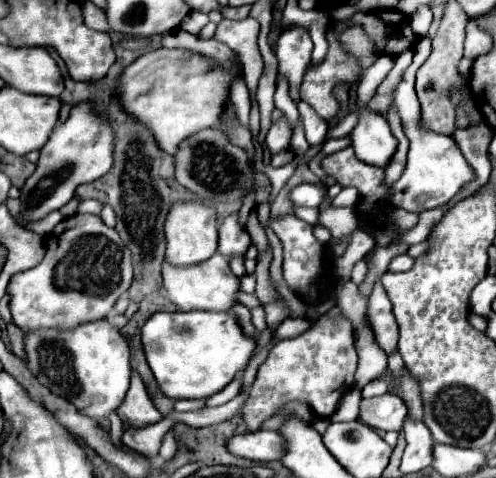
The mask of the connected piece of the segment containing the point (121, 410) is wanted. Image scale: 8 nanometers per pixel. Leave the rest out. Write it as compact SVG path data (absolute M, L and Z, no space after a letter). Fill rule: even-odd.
M132 371L132 383L130 383L130 389L128 389L122 405L118 407L118 417L120 417L124 429L154 425L162 419L160 411L154 407L152 399L146 393L146 387L136 371Z

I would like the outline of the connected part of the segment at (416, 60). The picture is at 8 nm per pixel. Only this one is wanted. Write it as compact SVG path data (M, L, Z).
M421 37L419 40L422 41L418 41L414 46L412 65L404 71L398 87L392 93L392 107L400 115L402 131L410 141L410 151L408 151L408 163L406 163L402 177L392 185L390 199L394 205L404 207L406 211L412 211L412 213L422 213L426 209L434 209L436 205L444 205L460 191L460 187L466 181L470 181L474 177L474 171L464 161L464 157L452 137L446 137L436 131L426 131L420 125L420 103L418 103L416 91L414 91L414 75L416 75L418 67L421 67L426 61L432 47L431 41L428 41L429 38Z

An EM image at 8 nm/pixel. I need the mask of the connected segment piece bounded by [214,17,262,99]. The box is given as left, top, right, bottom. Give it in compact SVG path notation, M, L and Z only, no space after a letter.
M248 17L244 21L222 19L222 23L218 23L218 31L214 35L218 41L228 43L238 53L238 57L244 65L244 81L248 85L252 99L256 95L258 77L262 73L262 57L260 57L260 51L256 45L258 31L260 31L260 23L254 17Z

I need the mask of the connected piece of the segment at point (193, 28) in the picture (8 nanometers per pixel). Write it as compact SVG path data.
M192 11L184 21L182 21L182 29L184 31L188 31L188 33L194 33L194 35L198 35L200 33L200 29L208 23L210 19L208 19L208 15L206 13L200 13L200 11Z

